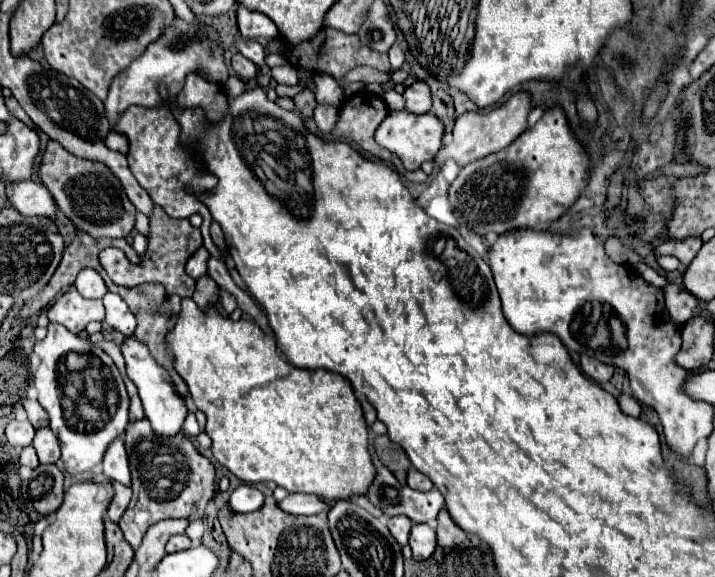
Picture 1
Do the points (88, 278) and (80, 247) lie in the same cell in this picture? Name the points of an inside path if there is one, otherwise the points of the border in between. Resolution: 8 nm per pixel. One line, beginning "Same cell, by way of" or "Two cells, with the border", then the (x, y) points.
Two cells, with the border (73, 287), (77, 275), (87, 267), (93, 268), (95, 269), (95, 271), (103, 273)

